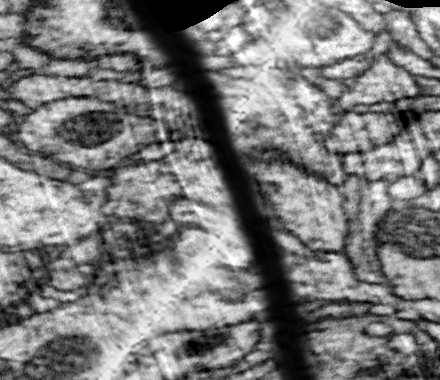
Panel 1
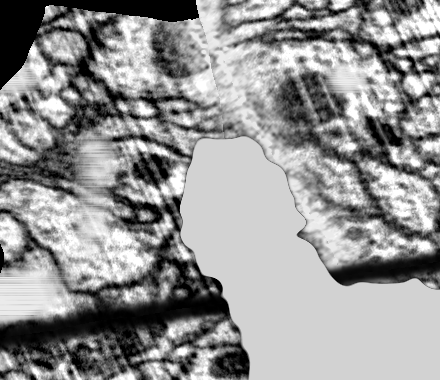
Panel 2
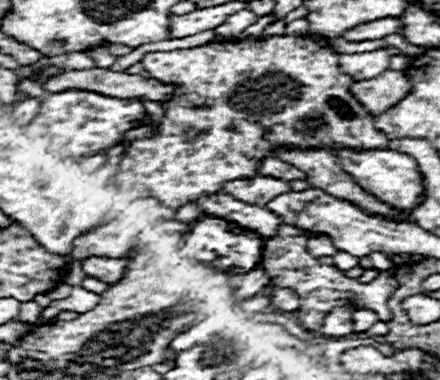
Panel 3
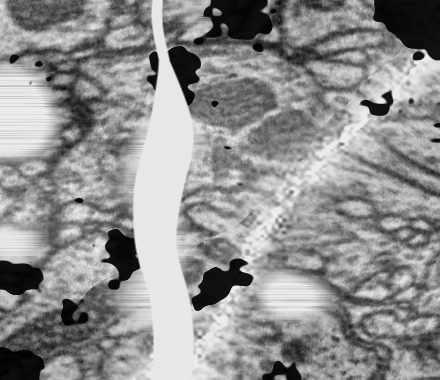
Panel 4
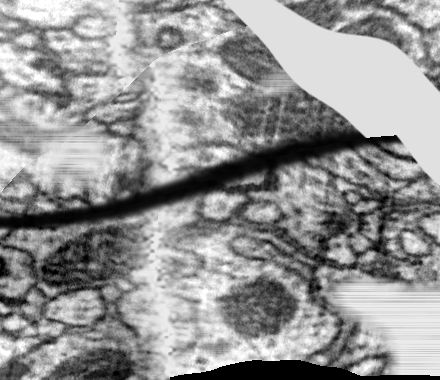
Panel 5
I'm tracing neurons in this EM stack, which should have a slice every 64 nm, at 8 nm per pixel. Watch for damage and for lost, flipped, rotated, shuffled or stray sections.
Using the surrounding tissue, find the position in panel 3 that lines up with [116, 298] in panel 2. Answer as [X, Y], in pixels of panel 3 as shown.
[87, 248]

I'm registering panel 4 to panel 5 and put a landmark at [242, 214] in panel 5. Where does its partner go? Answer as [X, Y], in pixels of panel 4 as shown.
[273, 260]

